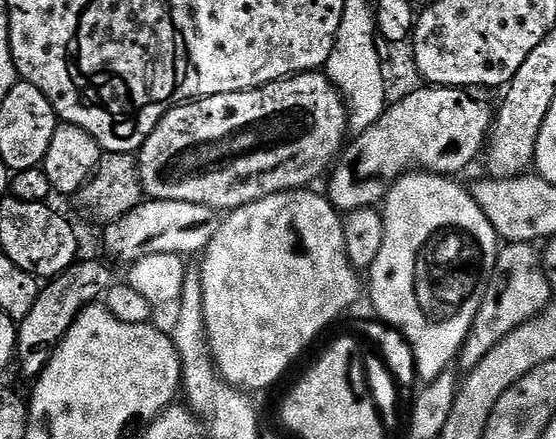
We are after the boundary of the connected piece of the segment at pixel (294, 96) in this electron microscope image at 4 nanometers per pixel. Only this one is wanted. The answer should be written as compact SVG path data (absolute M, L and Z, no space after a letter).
M320 71L298 73L291 77L283 77L281 81L271 81L269 85L261 85L259 89L247 89L241 93L202 97L198 101L190 101L169 109L168 114L162 117L156 125L154 132L144 140L143 147L138 150L140 186L144 189L144 197L154 201L190 201L192 203L209 205L217 211L241 209L244 205L254 203L266 195L274 195L275 193L284 193L288 189L302 189L311 186L311 181L324 168L327 170L333 164L337 154L341 152L342 146L346 141L344 133L346 134L347 129L346 106L340 94L336 92L336 86Z

